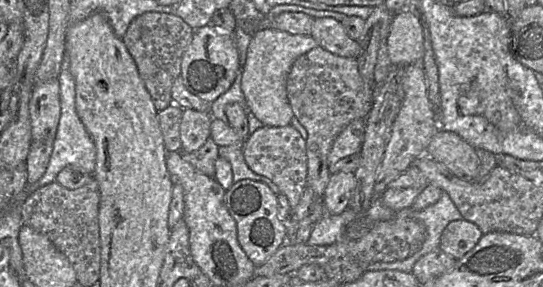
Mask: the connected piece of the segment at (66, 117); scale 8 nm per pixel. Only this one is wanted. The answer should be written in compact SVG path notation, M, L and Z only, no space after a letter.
M66 52L64 53L58 80L60 86L60 119L53 142L53 150L43 176L36 183L32 185L27 184L28 195L42 186L55 182L58 173L67 165L72 164L79 166L89 174L93 174L95 171L96 147L76 112L75 81L70 72L69 60Z

